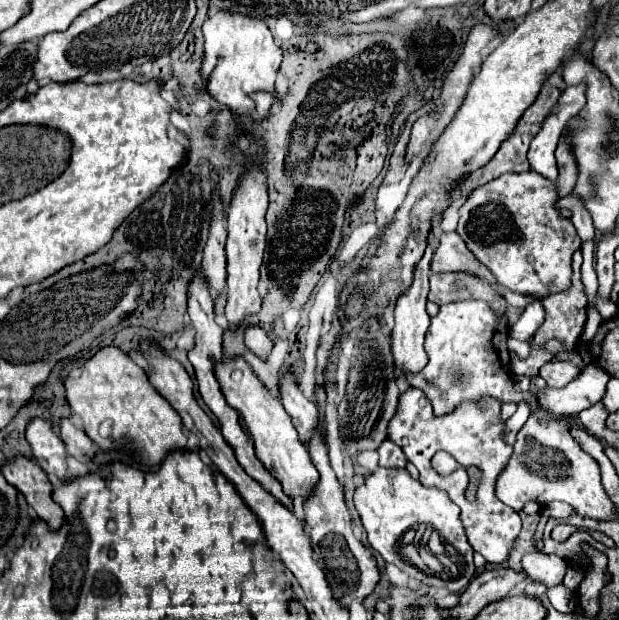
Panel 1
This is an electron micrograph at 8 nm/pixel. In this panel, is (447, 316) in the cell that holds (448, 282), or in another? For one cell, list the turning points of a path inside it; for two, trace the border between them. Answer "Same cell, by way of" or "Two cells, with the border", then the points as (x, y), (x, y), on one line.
Two cells, with the border (440, 306), (447, 305), (448, 303), (455, 303), (458, 301), (482, 300), (485, 301), (494, 310), (494, 313), (500, 315), (505, 314)

